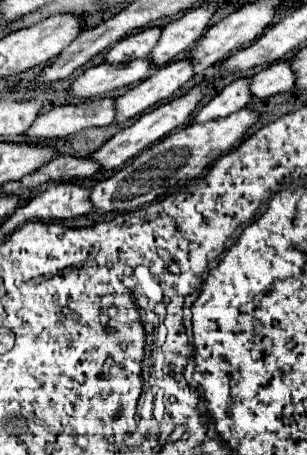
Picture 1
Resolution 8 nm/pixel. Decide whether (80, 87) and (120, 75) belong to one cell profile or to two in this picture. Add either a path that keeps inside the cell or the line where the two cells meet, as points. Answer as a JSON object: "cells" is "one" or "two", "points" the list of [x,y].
{"cells":"one","points":[[119,79]]}

